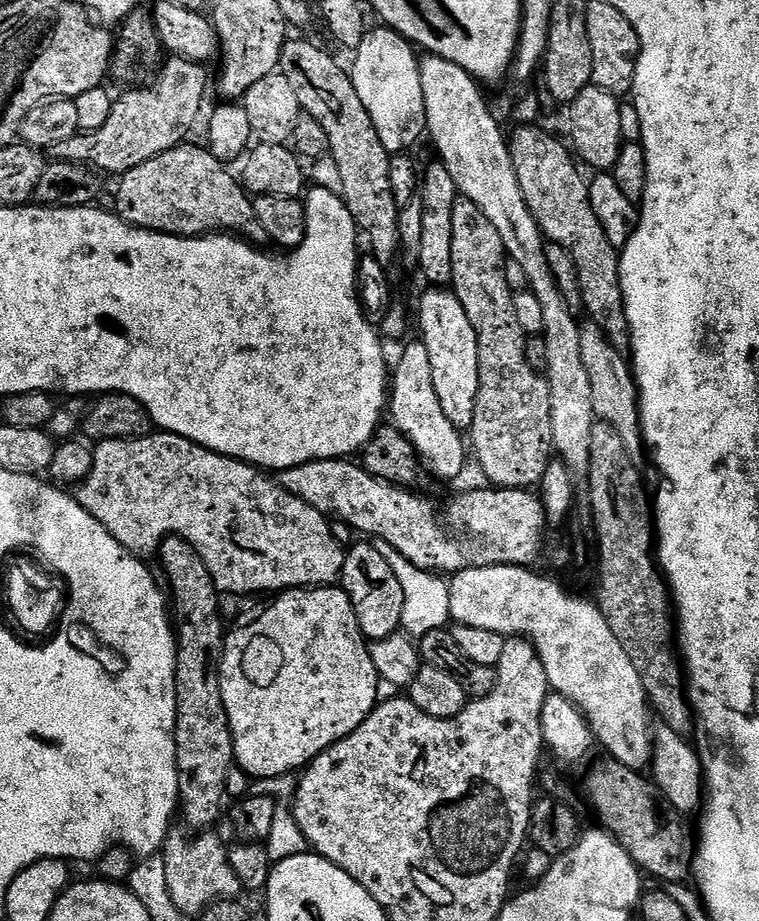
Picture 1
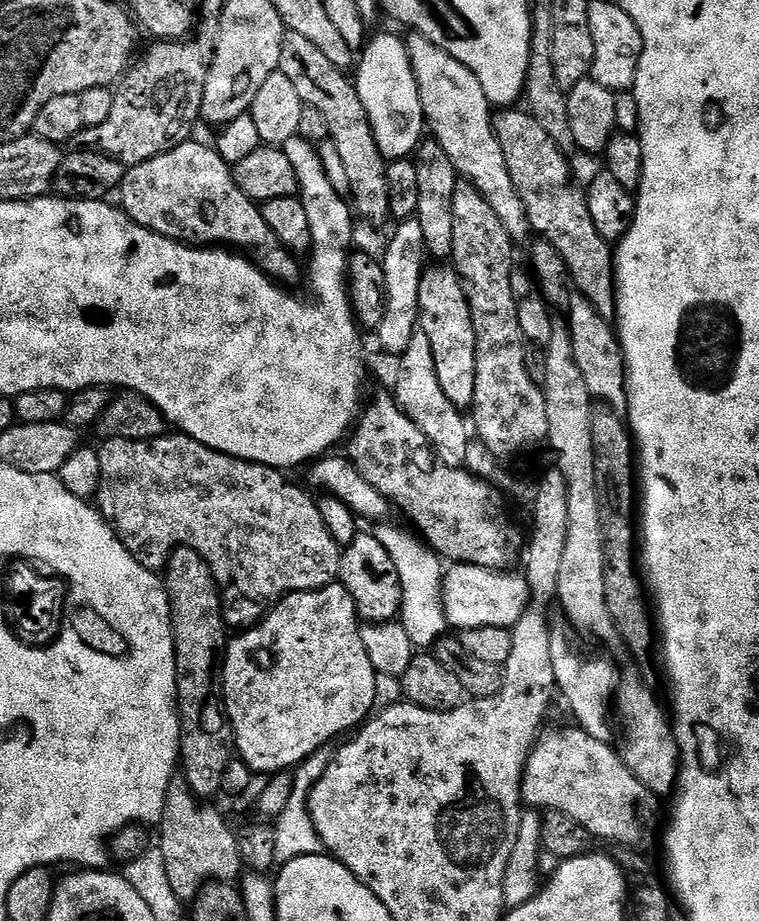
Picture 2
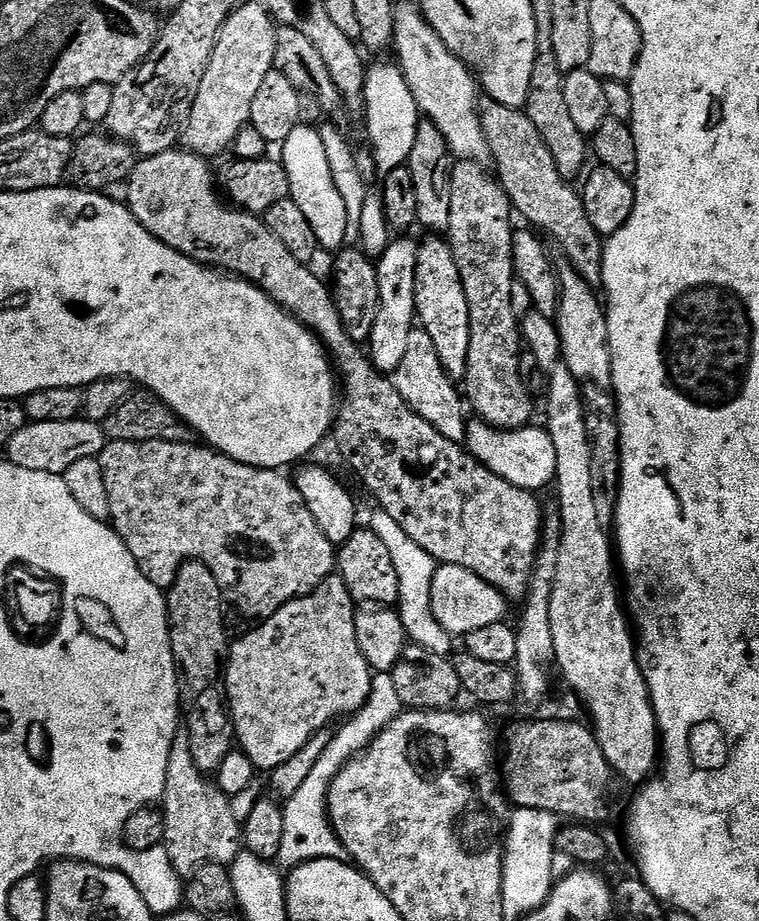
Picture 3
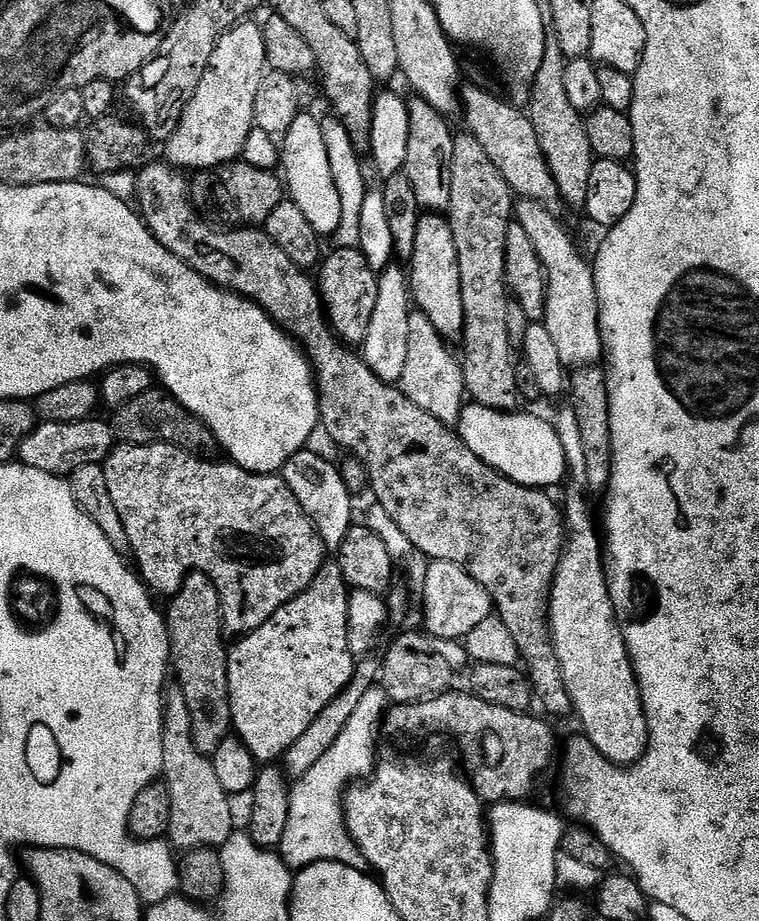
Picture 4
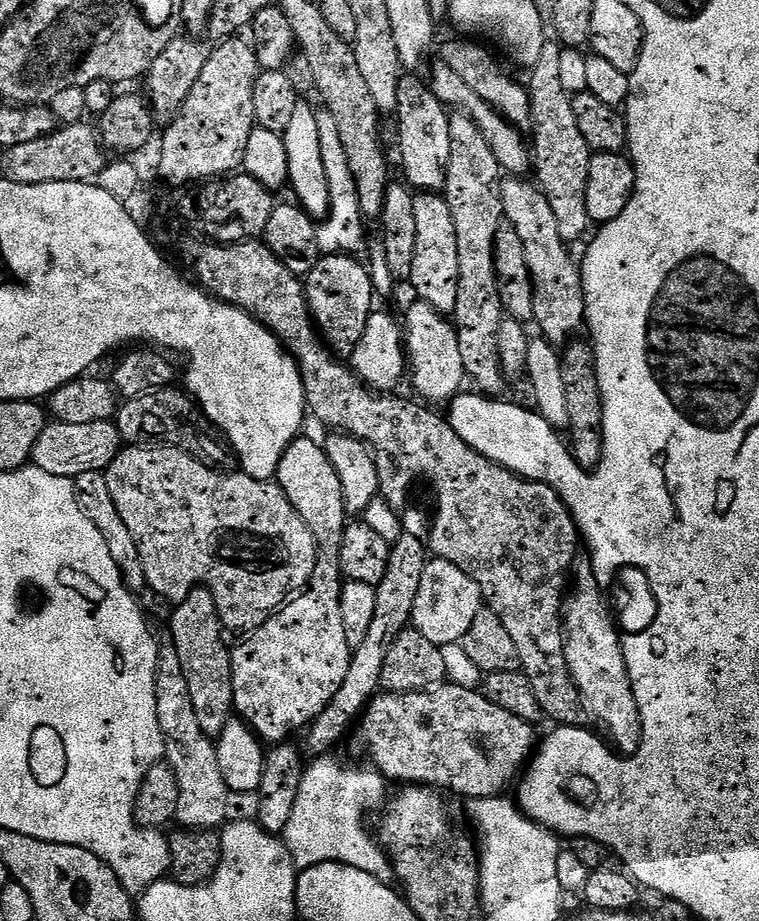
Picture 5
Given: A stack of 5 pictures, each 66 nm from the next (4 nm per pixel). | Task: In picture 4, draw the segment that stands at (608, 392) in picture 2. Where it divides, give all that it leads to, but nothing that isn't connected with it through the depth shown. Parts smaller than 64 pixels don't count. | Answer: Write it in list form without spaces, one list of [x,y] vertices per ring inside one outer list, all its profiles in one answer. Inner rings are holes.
[[[520,198],[514,204],[515,223],[520,224],[526,234],[530,234],[530,242],[534,242],[534,250],[538,250],[544,276],[548,279],[548,298],[542,322],[546,330],[550,330],[565,369],[585,368],[588,364],[599,365],[606,353],[598,314],[596,273],[593,265],[584,261],[571,234],[560,225],[559,218],[552,211],[549,205],[540,204],[536,200]]]

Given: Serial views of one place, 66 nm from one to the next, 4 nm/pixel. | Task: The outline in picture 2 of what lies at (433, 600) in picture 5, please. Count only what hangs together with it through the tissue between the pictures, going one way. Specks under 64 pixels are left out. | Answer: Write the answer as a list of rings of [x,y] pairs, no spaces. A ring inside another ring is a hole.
[[[453,563],[445,571],[443,595],[445,618],[456,630],[474,626],[502,626],[512,629],[518,618],[522,618],[530,599],[527,580],[515,571],[457,563]]]

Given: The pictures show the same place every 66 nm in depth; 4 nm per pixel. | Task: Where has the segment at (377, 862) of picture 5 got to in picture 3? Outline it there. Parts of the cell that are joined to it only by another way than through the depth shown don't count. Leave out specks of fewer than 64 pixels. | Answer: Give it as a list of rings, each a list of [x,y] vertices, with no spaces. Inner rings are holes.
[[[378,672],[372,677],[370,694],[366,702],[351,716],[339,725],[340,729],[332,732],[326,750],[322,750],[322,758],[314,762],[310,775],[302,781],[302,787],[295,792],[284,805],[284,821],[282,822],[282,850],[278,857],[281,869],[291,870],[307,860],[344,860],[346,853],[342,842],[332,829],[332,821],[328,819],[328,791],[334,778],[346,764],[355,760],[365,748],[371,744],[378,732],[388,727],[391,720],[396,719],[402,711],[398,698],[398,690],[394,690],[391,672]]]

